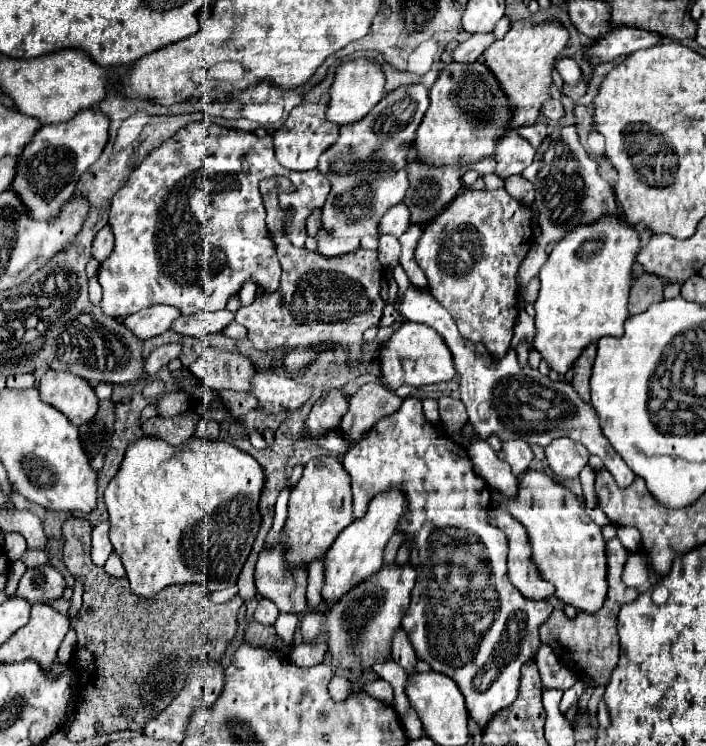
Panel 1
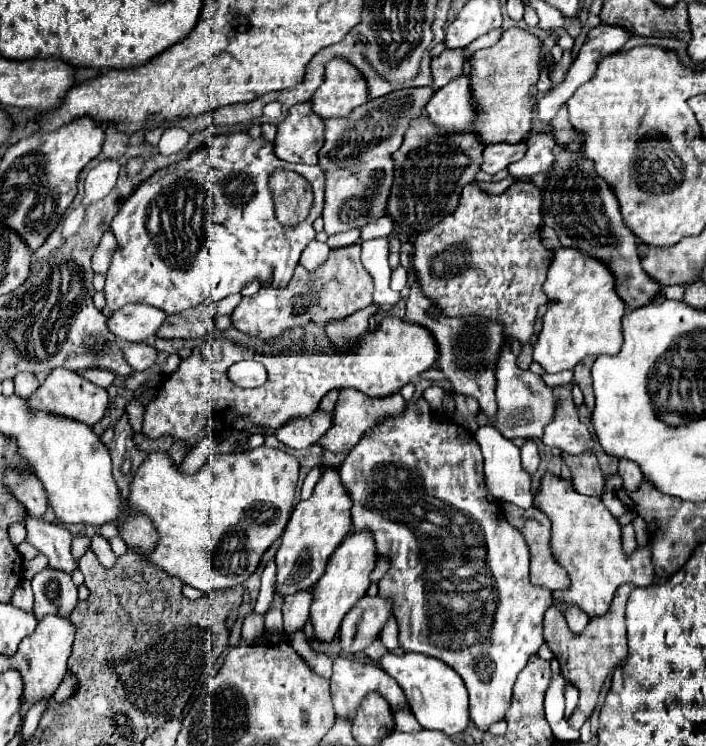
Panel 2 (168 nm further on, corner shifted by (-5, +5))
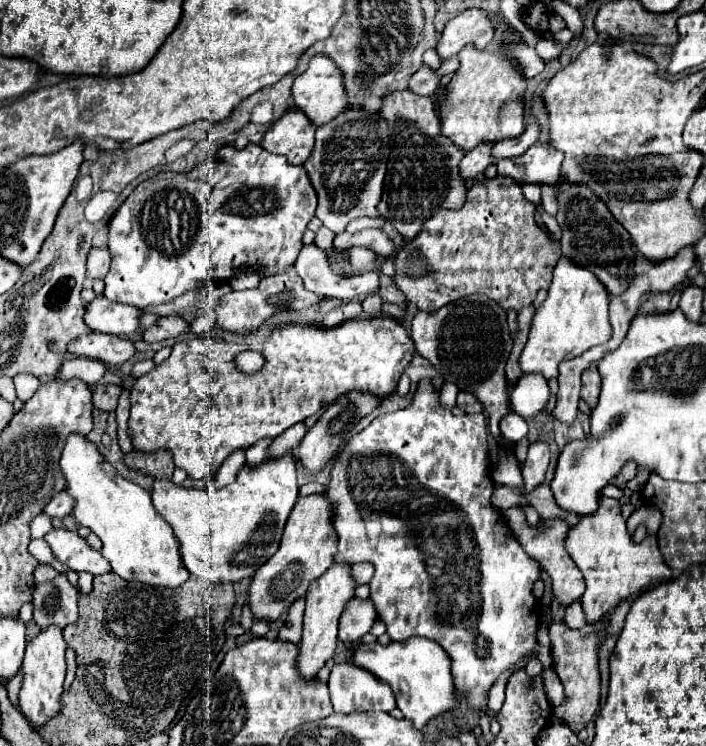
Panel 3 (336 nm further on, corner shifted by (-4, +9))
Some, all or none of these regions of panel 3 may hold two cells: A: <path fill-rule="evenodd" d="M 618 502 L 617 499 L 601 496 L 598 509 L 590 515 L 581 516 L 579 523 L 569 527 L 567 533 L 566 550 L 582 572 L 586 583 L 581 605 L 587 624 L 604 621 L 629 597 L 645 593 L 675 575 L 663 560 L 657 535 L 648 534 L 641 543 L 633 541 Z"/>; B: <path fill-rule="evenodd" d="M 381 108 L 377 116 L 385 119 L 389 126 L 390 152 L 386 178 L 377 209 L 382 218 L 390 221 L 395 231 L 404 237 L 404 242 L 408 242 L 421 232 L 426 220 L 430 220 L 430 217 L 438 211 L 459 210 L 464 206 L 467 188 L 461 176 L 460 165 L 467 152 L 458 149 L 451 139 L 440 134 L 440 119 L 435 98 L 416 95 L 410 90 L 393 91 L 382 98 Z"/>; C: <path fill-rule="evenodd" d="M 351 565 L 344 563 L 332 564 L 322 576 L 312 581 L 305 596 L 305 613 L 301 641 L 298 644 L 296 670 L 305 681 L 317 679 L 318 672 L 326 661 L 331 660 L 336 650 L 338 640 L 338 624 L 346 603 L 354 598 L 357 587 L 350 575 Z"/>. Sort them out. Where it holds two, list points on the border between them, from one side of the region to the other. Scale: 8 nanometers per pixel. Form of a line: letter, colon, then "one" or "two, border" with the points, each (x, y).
A: one
B: one
C: one

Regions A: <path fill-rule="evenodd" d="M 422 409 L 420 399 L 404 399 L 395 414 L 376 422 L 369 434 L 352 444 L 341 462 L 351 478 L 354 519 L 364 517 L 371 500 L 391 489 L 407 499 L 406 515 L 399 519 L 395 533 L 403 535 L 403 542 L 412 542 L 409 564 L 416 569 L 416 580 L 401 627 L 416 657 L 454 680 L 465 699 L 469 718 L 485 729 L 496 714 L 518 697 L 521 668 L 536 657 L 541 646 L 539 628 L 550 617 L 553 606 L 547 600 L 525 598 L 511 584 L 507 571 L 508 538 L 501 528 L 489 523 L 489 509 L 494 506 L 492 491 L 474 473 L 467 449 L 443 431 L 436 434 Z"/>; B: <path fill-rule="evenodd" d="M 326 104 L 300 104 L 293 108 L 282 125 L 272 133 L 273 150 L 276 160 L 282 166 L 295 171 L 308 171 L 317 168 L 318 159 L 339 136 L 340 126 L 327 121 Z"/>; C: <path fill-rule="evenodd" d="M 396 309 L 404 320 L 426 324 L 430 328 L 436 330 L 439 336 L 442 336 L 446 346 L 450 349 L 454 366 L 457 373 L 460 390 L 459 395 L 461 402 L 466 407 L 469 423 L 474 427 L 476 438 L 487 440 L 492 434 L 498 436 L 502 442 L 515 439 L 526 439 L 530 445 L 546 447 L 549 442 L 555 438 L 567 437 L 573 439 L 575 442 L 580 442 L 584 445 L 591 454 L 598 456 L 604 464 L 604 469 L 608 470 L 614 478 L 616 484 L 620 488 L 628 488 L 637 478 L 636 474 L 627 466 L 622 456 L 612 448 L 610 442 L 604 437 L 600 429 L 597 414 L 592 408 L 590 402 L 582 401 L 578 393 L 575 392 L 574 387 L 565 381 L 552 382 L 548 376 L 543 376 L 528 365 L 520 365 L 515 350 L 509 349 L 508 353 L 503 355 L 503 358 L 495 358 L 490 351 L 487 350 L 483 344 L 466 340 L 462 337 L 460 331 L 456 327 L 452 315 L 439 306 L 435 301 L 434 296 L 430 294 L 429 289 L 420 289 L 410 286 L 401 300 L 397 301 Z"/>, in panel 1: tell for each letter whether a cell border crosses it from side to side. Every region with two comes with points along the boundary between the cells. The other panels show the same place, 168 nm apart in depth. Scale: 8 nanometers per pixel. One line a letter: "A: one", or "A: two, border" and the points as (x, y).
A: one
B: one
C: one

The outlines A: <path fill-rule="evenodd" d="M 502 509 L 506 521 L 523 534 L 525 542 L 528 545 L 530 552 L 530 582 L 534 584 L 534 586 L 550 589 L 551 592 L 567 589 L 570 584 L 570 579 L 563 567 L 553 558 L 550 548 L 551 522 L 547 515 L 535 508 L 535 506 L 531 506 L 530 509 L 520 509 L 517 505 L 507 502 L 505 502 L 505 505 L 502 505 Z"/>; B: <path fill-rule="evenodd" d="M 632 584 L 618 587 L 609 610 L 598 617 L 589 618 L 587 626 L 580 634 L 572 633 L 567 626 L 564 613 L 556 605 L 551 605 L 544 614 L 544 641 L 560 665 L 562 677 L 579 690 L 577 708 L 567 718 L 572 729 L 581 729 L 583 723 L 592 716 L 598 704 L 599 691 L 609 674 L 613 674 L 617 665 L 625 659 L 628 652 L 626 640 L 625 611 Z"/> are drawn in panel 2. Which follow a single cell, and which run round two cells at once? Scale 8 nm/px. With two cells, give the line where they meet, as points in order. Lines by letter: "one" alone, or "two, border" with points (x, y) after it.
A: one
B: one

